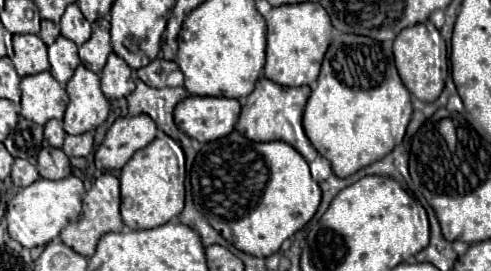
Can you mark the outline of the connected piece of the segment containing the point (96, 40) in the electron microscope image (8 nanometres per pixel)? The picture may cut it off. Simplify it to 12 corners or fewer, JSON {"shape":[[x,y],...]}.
{"shape":[[110,21],[92,23],[92,37],[78,47],[84,67],[100,73],[112,53]]}

